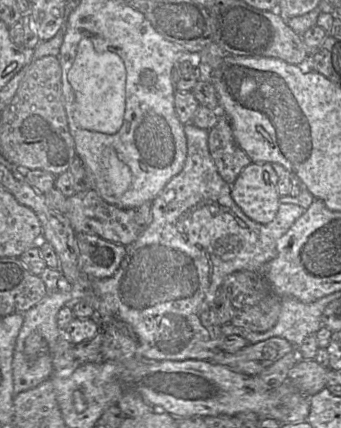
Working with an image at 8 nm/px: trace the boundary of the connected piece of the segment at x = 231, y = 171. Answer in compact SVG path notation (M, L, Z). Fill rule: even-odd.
M220 114L216 125L208 132L208 148L218 173L233 184L240 172L252 161L239 147L228 118Z

